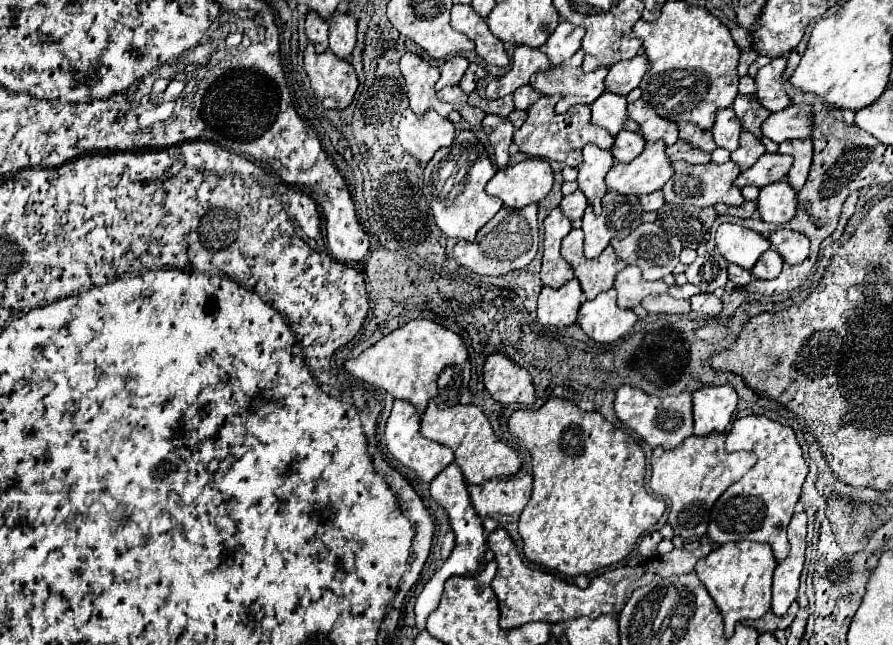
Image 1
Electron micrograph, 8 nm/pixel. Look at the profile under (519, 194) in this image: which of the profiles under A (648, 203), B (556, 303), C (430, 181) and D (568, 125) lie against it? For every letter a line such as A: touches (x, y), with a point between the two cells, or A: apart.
A: apart
B: apart
C: touches (491, 194)
D: touches (542, 158)

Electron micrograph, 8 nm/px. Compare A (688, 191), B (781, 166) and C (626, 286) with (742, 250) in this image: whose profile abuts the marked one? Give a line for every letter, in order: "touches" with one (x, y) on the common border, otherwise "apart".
A: apart
B: apart
C: apart

